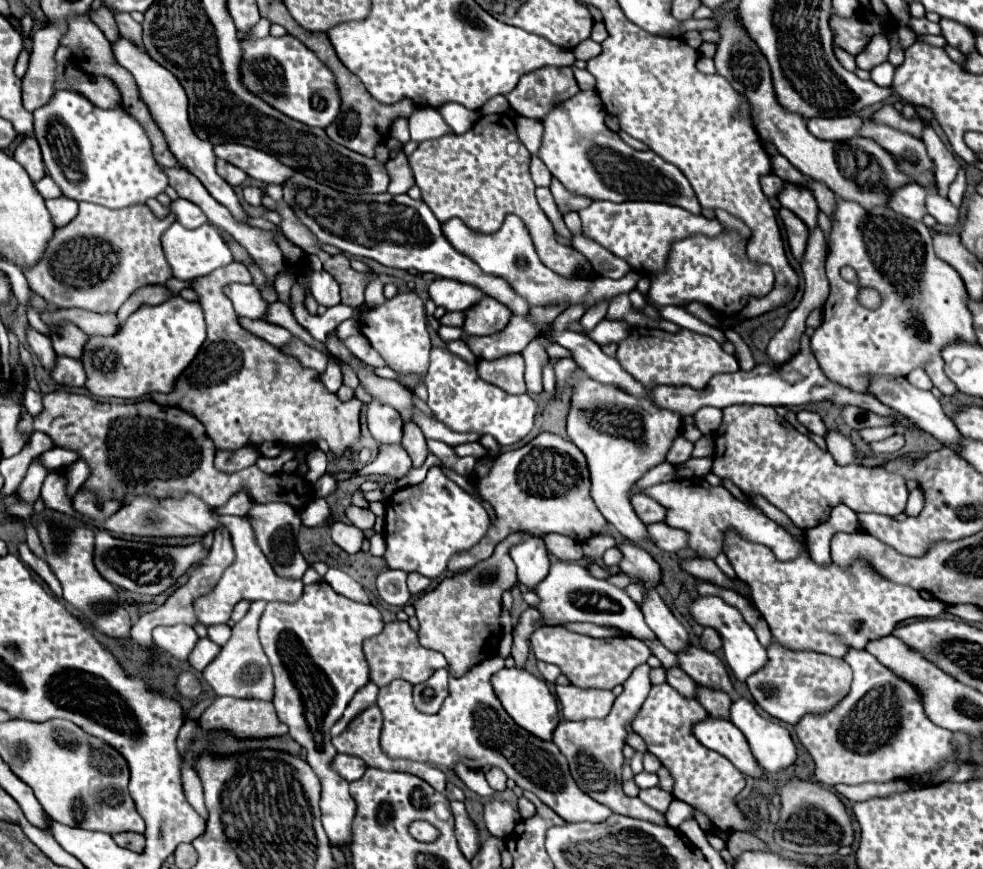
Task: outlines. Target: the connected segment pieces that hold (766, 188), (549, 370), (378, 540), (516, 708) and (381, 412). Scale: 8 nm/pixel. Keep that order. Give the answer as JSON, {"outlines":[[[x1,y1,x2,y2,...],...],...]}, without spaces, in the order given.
{"outlines":[[[763,176,763,180,761,180,761,188,763,188,763,192,771,198,771,196,777,196,779,194,779,190,781,190,781,178,777,178,777,176]],[[547,362,543,366,543,390,549,392,549,394,553,394,553,390,555,390,555,374,553,374,553,364,551,362]],[[373,534,373,536,369,538,369,544,371,544,369,552,371,552,373,556,383,556,383,554,385,554,385,540,383,540,381,534]],[[503,668,491,678,491,684,493,684,493,690,495,690,497,698,501,700,505,712,515,720,515,724,519,724,523,730,539,736,539,740,549,742,553,738,553,730,559,724,557,702,555,702,553,694,549,692,549,688,547,688,547,684,543,680,535,678,527,670]],[[381,400,367,402,367,426,379,444,401,444,403,418]]]}

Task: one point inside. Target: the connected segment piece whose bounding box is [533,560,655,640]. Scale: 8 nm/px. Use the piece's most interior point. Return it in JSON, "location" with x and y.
{"location":[569,594]}

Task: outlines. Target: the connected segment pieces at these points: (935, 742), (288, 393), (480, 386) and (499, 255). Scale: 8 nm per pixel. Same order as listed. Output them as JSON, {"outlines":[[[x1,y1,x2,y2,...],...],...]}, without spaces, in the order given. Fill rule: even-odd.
{"outlines":[[[851,650,843,658,853,668,851,694,823,716,809,714,797,726,797,738,815,760,815,778,825,786,915,778,933,772,943,760,955,760,951,732,935,726,923,712,917,690,899,680,875,656]],[[231,262,227,268,219,268,209,276,195,280,193,290,201,296,201,308,205,312,207,322,207,340,201,346,197,358,191,362,191,366,181,374,175,390,169,394,151,394,151,398,157,404,171,404,193,412,219,450,239,450,243,446,257,446,263,440,273,440,281,446,303,446,307,442,317,442,319,438,323,438,327,440,331,452,343,456,343,450,347,446,355,446,355,442,359,440,361,401,353,397,347,402,341,402,335,394,325,390,313,370,303,368,295,358,283,356,279,348,243,330,237,322,237,314,233,312,231,300,223,294,223,286,231,282,251,284,249,270,239,262]],[[431,350,431,366,425,376,425,386,429,392,427,406,433,418,445,422,455,432,483,432,495,436,499,444,511,446,523,440,533,428,537,402,529,394,513,396,503,392,479,378,475,362,467,362,449,350]],[[507,214,503,226,495,234,473,232,458,218,452,218,445,223,443,224,443,234,456,250,469,256,473,262,477,262,483,272,503,276,517,294,527,298,529,306,545,306,545,304,555,304,555,302,569,302,569,304,583,302,587,308,591,308,593,304,601,302,603,298,611,300,617,294,633,292,637,280,641,278,641,274,637,270,631,270,627,276,623,276,619,280,611,280,611,278,603,278,603,276,597,276,593,280,583,280,583,278,569,280,569,278,555,274,553,270,543,266,543,262,539,260,539,256,535,252,535,246,533,246,527,226,515,214]]]}

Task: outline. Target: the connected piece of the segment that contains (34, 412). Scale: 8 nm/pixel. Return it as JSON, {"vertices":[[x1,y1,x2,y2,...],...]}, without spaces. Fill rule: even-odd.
{"vertices":[[27,388,27,392,25,392,25,408,27,408,27,412,31,412,31,418,39,416,39,412,43,410,43,394]]}

